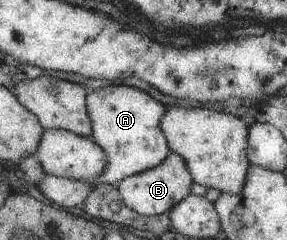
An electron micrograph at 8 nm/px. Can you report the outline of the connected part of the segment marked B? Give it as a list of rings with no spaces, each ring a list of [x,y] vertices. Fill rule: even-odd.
[[[174,152],[168,153],[162,163],[156,164],[152,169],[140,171],[138,174],[129,175],[119,181],[116,188],[122,203],[142,216],[156,216],[167,214],[176,203],[180,203],[185,195],[189,194],[192,177],[184,165],[184,161]]]

